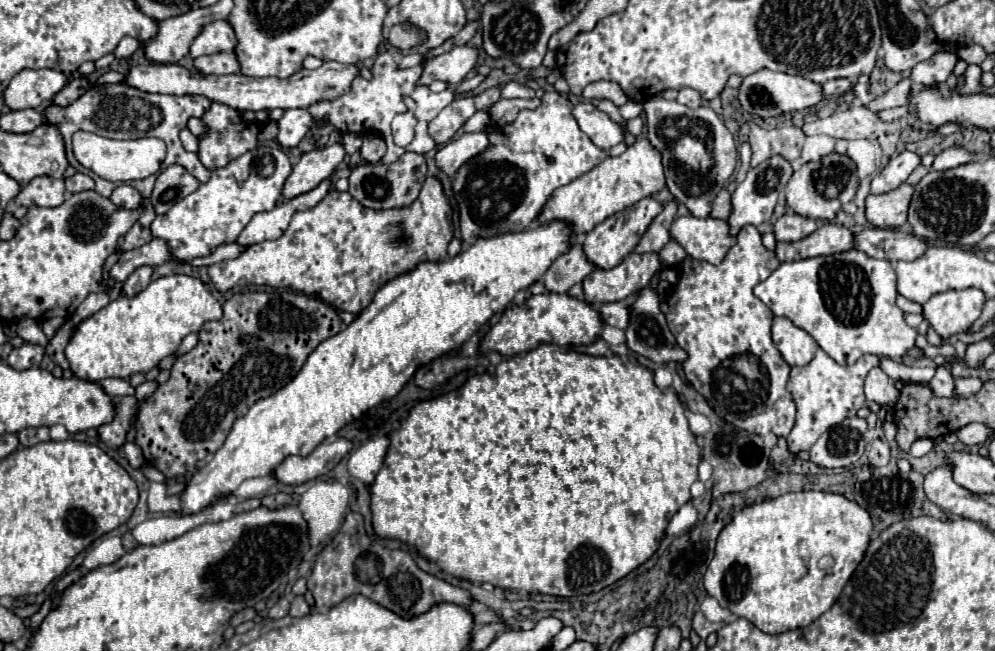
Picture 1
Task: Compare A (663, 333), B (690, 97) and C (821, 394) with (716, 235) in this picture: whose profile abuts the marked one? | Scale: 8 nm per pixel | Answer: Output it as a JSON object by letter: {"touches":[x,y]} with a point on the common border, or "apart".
{"A":"apart","B":"apart","C":"apart"}

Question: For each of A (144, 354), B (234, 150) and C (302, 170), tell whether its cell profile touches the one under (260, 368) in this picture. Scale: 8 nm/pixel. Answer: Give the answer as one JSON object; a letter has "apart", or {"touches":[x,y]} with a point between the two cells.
{"A":{"touches":[212,320]},"B":"apart","C":"apart"}

